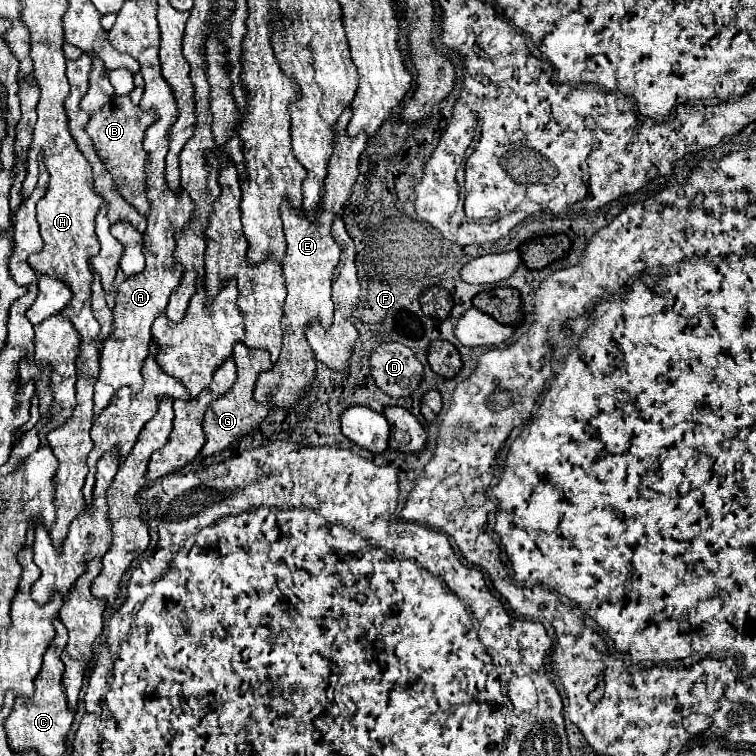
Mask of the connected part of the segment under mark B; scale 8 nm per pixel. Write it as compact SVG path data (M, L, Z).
M115 96L111 104L105 104L99 112L95 112L87 124L87 134L91 136L95 150L99 152L99 158L107 166L107 170L113 174L113 180L117 184L117 190L121 196L133 204L143 216L151 210L151 202L147 200L147 152L143 150L143 132L149 124L153 124L155 114L153 112L141 112L137 106L131 104L129 96Z

